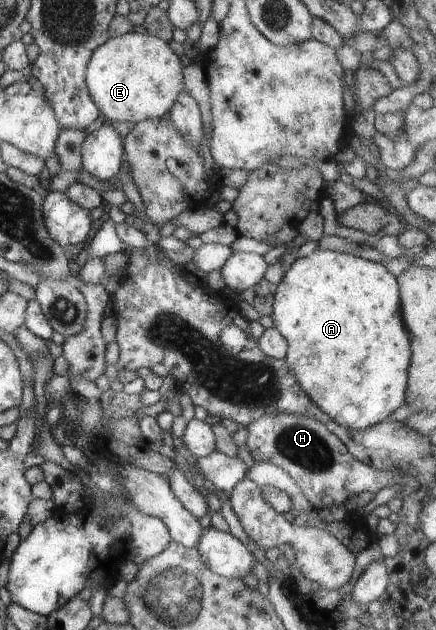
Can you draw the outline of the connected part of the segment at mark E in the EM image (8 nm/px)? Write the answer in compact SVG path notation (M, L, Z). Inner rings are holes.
M132 30L109 38L93 52L85 81L102 114L101 120L137 123L160 119L172 110L177 98L185 92L184 67L168 42L159 36Z

